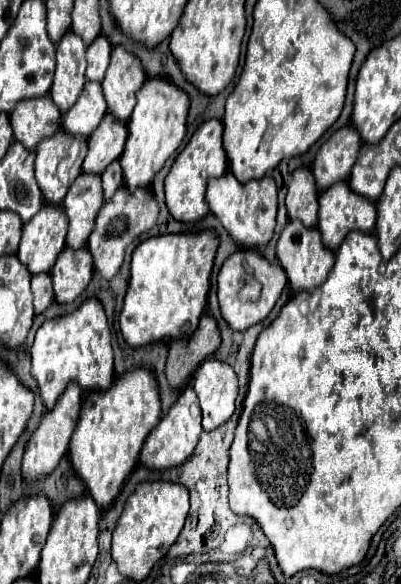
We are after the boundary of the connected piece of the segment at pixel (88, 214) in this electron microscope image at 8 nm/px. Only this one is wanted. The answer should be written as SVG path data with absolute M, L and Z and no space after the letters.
M80 174L64 198L64 212L68 216L66 246L86 246L88 234L96 222L96 214L104 204L102 182L96 174Z

